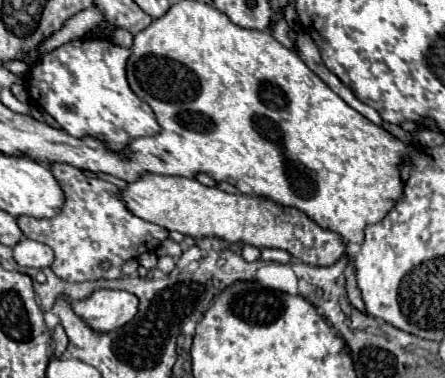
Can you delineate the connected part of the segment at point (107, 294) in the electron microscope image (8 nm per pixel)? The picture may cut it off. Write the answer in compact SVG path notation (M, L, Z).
M100 289L88 299L72 303L72 307L94 331L108 333L134 319L138 313L138 299L128 291Z

